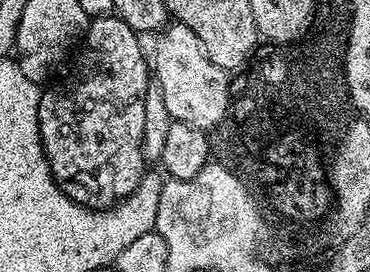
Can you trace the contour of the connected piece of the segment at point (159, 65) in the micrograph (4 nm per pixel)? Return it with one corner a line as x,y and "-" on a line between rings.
169,22
155,39
156,56
151,56
150,63
154,68
154,77
162,85
163,100
170,119
196,127
205,133
211,132
216,119
229,112
229,72
223,71
214,65
214,61
210,61
210,57
206,57
202,41
198,41
194,29
186,25

